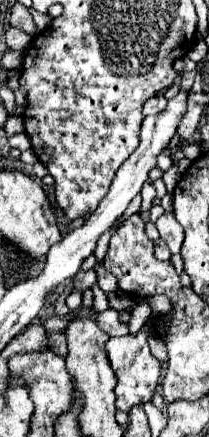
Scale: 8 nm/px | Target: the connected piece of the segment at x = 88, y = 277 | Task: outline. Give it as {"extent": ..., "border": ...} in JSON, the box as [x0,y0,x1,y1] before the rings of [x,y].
{"extent":[72,270,96,290],"border":[[[88,270],[88,272],[78,272],[74,278],[72,278],[72,282],[74,282],[74,288],[76,290],[88,290],[90,286],[94,286],[96,284],[96,272],[94,270]]]}

